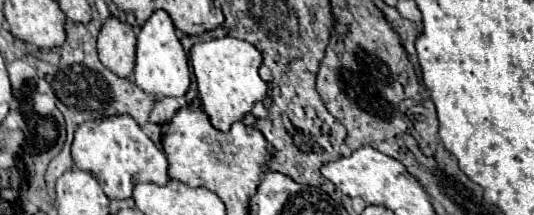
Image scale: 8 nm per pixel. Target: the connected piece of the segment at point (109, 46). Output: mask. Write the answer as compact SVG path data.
M110 16L98 34L100 62L120 78L130 78L134 72L136 34L132 26Z

